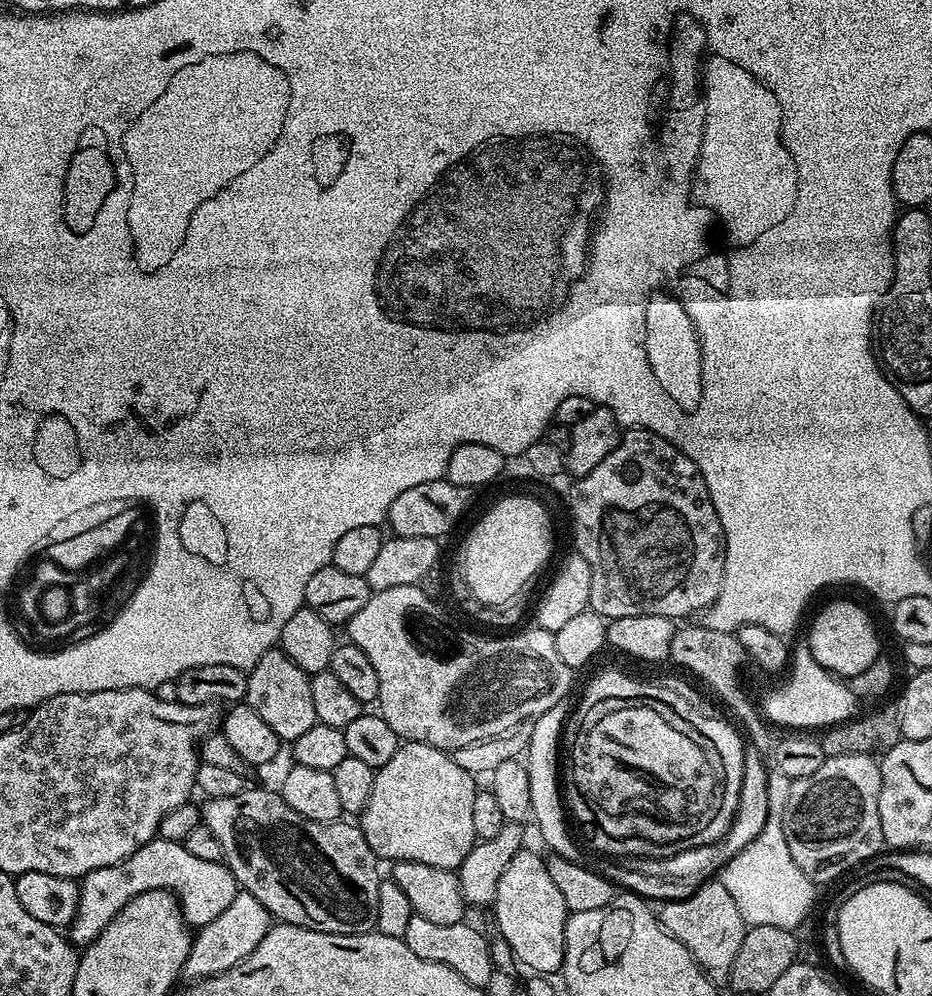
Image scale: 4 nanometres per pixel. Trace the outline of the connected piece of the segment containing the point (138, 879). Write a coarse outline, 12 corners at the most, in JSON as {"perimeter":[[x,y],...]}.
{"perimeter":[[146,842],[79,881],[73,945],[87,946],[122,906],[167,890],[200,929],[238,885],[223,862],[182,842]]}

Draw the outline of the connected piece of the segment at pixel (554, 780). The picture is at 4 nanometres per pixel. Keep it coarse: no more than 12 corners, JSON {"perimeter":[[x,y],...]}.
{"perimeter":[[576,702],[535,720],[524,761],[531,817],[553,855],[579,863],[560,781],[562,737]]}

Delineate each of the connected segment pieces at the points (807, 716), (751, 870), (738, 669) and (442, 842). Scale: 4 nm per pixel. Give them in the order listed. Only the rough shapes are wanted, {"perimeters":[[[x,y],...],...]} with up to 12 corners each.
{"perimeters":[[[807,643],[764,696],[784,730],[827,730],[857,715],[857,696]],[[769,771],[766,826],[718,872],[744,923],[799,929],[816,896],[782,814],[792,781]],[[677,627],[671,663],[693,672],[750,727],[762,716],[744,689],[739,635]],[[401,743],[358,827],[381,861],[459,869],[477,843],[467,772]]]}

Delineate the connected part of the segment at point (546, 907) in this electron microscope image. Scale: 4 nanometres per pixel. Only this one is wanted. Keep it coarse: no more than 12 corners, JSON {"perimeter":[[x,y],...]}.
{"perimeter":[[547,859],[498,878],[498,934],[529,973],[559,973],[570,913]]}

